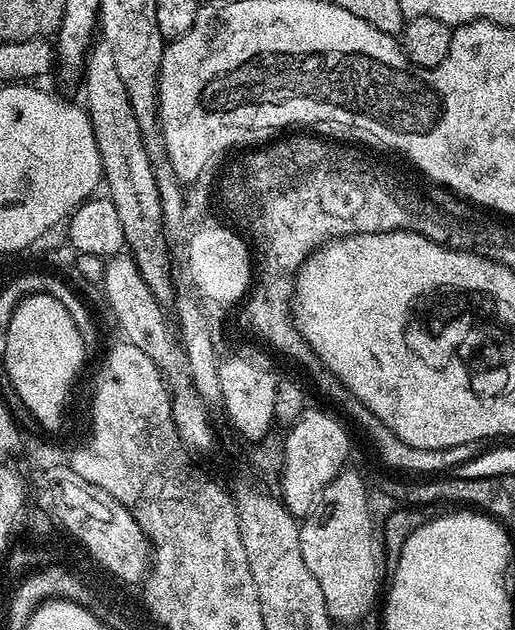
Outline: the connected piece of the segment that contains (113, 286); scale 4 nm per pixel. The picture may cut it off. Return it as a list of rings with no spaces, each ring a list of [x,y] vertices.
[[[122,254],[112,257],[104,265],[103,284],[105,284],[105,300],[109,303],[122,334],[125,335],[122,337],[128,343],[139,346],[139,350],[143,350],[143,354],[147,354],[147,358],[155,362],[158,370],[168,377],[169,388],[186,382],[187,386],[193,386],[189,373],[186,372],[185,352],[178,333],[171,320],[169,325],[169,320],[161,309],[164,308],[162,301],[157,300],[155,294],[149,292],[147,282],[143,282],[143,274],[139,274],[139,266],[132,255]]]

